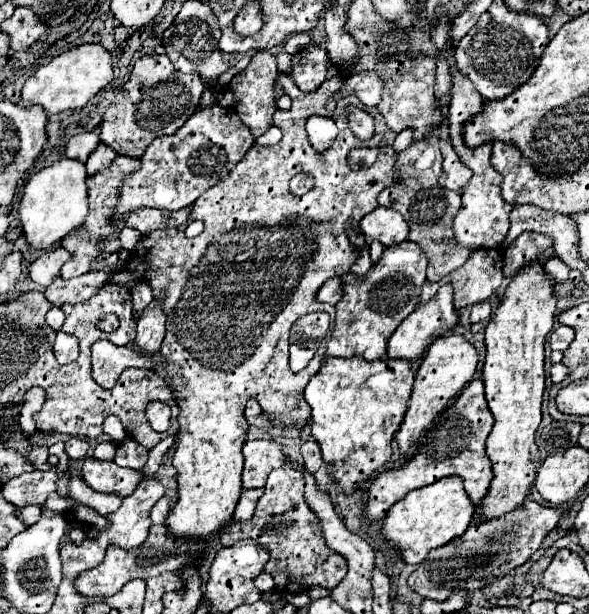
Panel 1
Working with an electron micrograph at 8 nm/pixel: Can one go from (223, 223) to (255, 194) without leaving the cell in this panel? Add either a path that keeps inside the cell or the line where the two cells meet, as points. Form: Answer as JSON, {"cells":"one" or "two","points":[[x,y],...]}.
{"cells":"one","points":[[229,216],[239,214]]}

